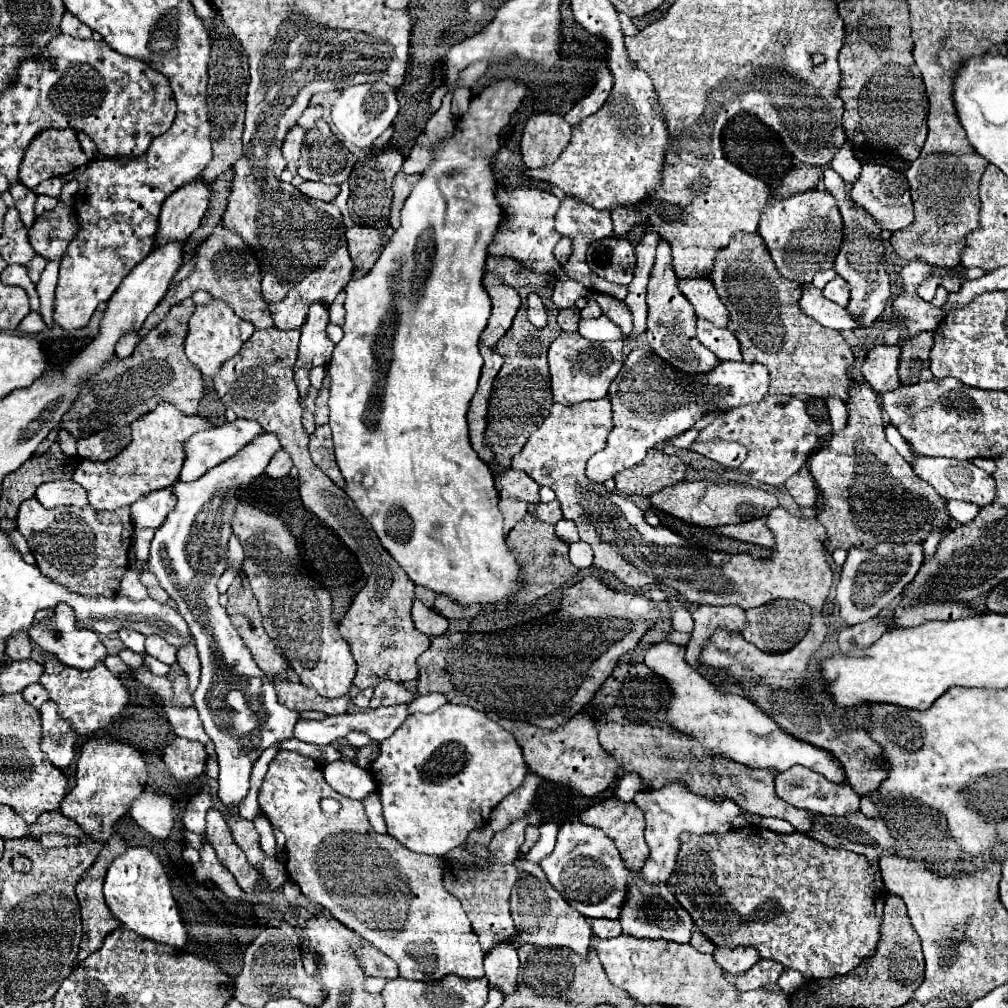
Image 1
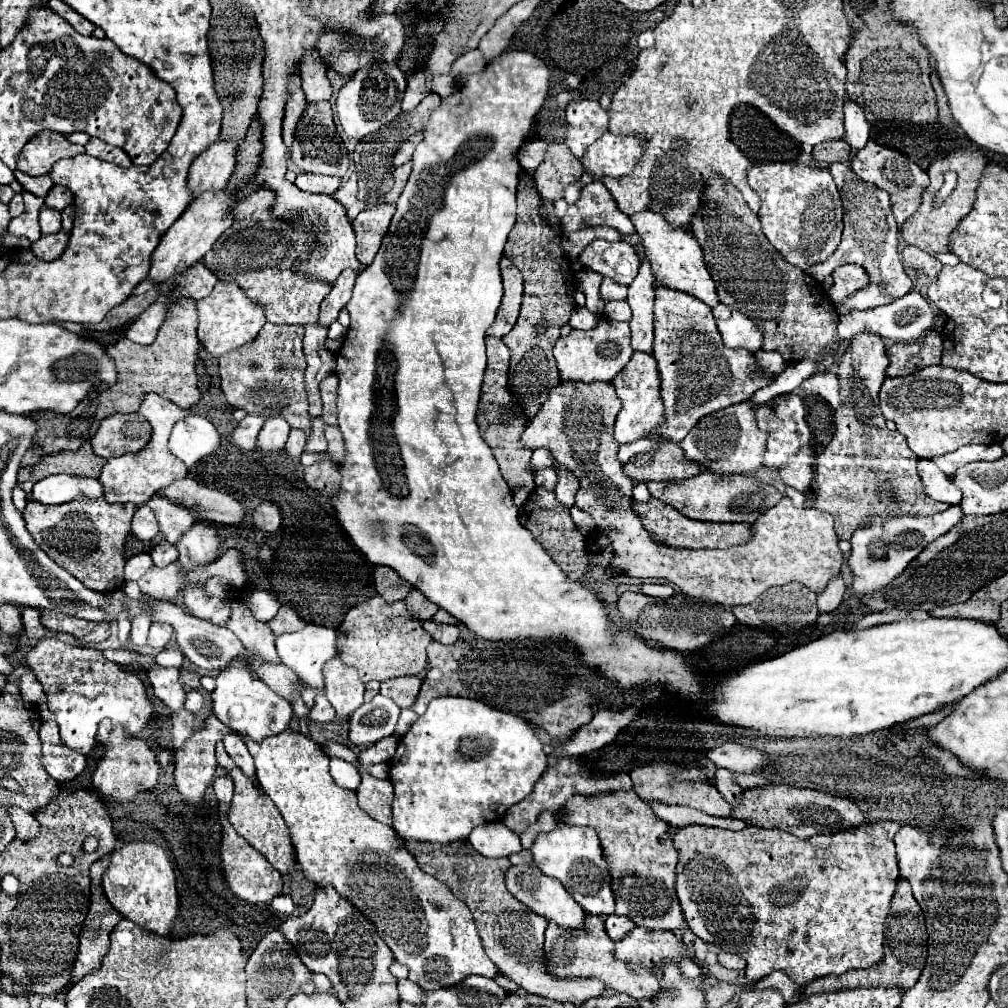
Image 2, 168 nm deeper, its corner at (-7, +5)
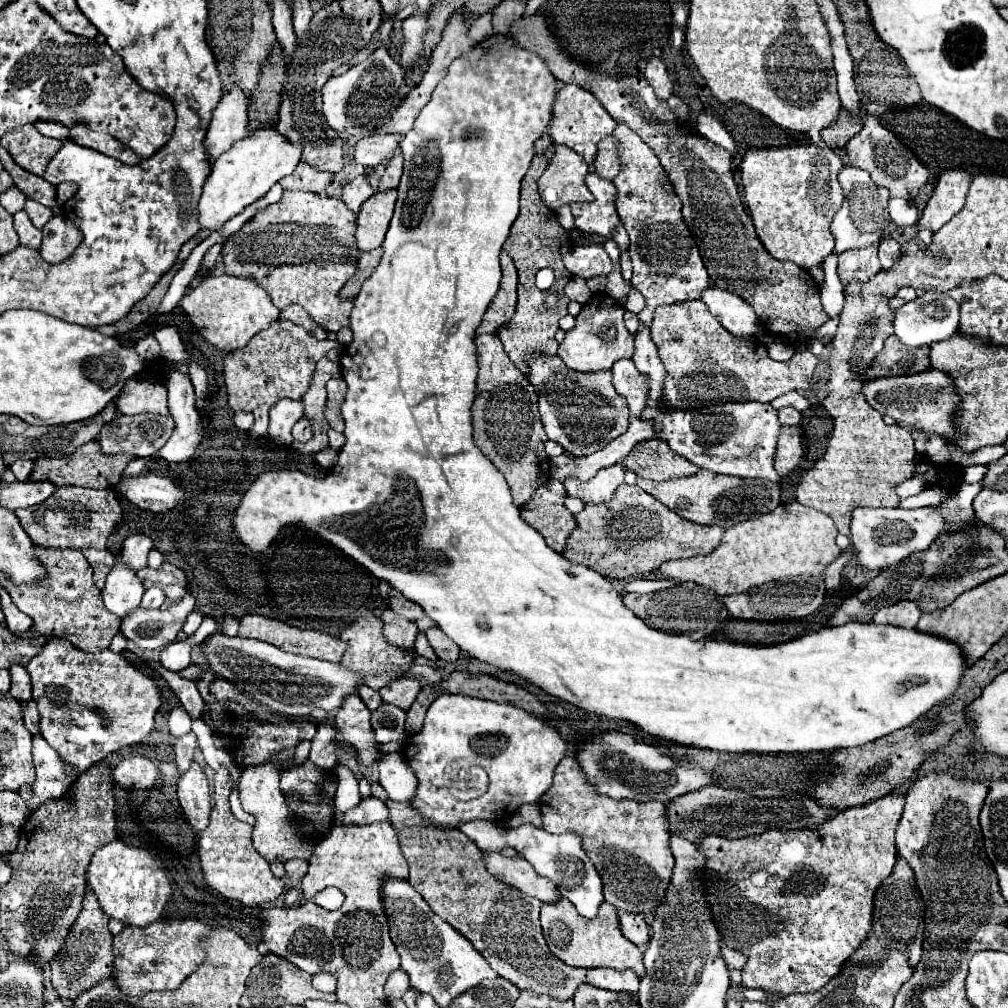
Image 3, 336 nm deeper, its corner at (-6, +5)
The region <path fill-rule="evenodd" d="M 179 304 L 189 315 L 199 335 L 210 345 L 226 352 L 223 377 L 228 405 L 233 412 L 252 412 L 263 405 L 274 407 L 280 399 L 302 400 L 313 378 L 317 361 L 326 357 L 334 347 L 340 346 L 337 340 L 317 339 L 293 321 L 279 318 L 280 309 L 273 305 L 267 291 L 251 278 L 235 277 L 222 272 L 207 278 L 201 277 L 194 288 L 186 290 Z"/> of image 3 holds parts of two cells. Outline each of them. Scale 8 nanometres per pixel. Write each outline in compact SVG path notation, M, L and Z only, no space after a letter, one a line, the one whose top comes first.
M222 272L207 278L201 277L194 288L186 290L179 304L189 315L199 335L226 353L247 345L255 334L268 329L280 314L280 309L273 305L267 291L255 280Z
M277 318L268 329L255 334L247 345L226 353L223 377L229 407L233 412L252 412L263 405L274 407L280 399L302 400L317 361L337 346L340 346L337 340L317 339L293 321Z

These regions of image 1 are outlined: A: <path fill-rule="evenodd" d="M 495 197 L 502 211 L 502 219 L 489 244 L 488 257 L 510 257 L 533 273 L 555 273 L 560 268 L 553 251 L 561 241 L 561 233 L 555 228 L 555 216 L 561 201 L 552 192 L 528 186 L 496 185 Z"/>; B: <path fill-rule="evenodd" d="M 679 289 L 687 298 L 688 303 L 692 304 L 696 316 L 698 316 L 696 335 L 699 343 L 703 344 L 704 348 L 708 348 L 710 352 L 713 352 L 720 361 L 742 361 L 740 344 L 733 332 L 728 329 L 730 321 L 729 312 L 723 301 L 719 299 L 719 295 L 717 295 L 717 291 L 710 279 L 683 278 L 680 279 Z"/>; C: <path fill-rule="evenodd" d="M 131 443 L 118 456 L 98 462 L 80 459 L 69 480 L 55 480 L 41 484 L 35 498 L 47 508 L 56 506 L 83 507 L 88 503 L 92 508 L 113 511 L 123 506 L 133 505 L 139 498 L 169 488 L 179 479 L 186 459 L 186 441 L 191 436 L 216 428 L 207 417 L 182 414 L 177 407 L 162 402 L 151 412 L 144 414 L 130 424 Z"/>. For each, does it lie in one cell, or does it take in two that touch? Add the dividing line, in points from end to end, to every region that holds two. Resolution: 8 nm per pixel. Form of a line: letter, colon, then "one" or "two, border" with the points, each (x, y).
A: one
B: two, border (698, 318), (703, 317), (717, 327), (727, 328)
C: two, border (69, 479), (82, 487), (86, 492), (88, 502)

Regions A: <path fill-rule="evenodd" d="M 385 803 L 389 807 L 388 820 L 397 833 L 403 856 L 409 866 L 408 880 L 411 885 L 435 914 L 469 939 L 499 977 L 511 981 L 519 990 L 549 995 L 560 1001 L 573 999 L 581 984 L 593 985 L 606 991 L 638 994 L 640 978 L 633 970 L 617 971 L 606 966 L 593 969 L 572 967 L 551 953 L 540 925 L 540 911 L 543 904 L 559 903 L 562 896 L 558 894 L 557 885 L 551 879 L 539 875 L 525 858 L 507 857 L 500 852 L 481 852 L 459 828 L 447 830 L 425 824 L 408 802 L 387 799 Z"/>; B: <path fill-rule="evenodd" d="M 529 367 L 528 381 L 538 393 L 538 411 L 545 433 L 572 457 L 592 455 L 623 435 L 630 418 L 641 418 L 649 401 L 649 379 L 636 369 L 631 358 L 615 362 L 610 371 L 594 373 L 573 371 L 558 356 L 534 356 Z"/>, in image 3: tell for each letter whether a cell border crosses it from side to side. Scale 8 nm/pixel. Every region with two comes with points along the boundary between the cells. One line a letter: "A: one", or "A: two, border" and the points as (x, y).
A: two, border (484, 853), (483, 861), (490, 874), (493, 874), (514, 890), (520, 890), (543, 903)
B: two, border (610, 369), (611, 384), (625, 399), (630, 417)

